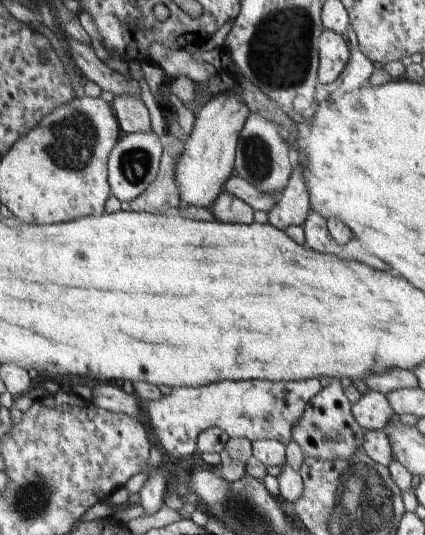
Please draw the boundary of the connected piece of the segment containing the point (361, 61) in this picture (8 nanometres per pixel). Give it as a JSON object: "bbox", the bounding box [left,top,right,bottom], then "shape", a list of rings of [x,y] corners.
{"bbox":[325,45,377,96],"shape":[[[349,45],[349,51],[347,63],[338,79],[332,82],[332,85],[325,86],[325,91],[331,92],[333,96],[358,88],[362,83],[370,79],[375,67],[377,67],[360,48],[353,48]]]}

